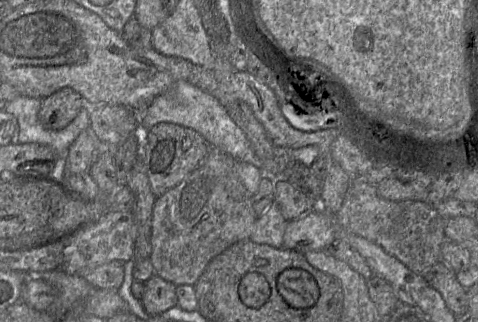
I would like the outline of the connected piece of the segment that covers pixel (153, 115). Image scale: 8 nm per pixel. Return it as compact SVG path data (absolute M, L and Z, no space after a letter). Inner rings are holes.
M184 80L174 82L148 104L140 116L140 130L149 130L163 122L193 129L204 137L211 148L220 150L237 161L244 161L262 169L261 160L256 156L244 132L229 117L225 107L213 95Z

